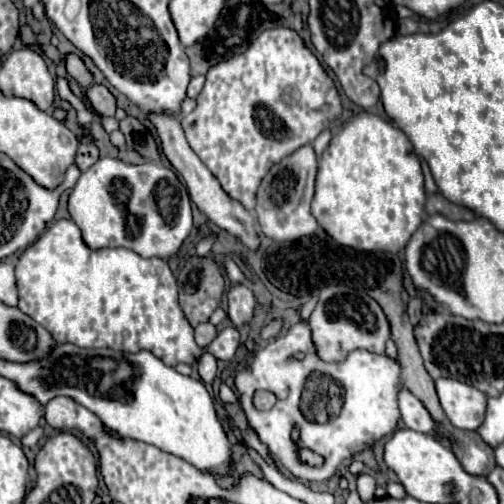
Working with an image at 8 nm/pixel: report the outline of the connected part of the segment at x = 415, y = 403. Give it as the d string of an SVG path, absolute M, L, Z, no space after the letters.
M409 390L399 392L399 410L407 428L419 430L421 434L431 434L431 436L437 432L435 420L427 412L427 408L419 402L419 398L415 398Z

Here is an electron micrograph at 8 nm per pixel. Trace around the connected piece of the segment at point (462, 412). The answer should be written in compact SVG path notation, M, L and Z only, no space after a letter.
M451 378L435 380L437 394L447 418L461 430L475 430L483 422L487 396L477 388Z

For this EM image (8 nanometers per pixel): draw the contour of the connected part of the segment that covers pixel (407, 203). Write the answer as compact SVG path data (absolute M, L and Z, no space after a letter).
M375 114L353 116L319 160L311 212L341 246L361 252L403 250L425 214L423 172L409 138Z

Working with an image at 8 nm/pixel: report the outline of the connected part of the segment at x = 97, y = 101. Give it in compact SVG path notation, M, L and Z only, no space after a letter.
M91 86L89 88L89 100L95 112L105 114L105 116L113 116L115 114L115 96L103 88L103 86Z

